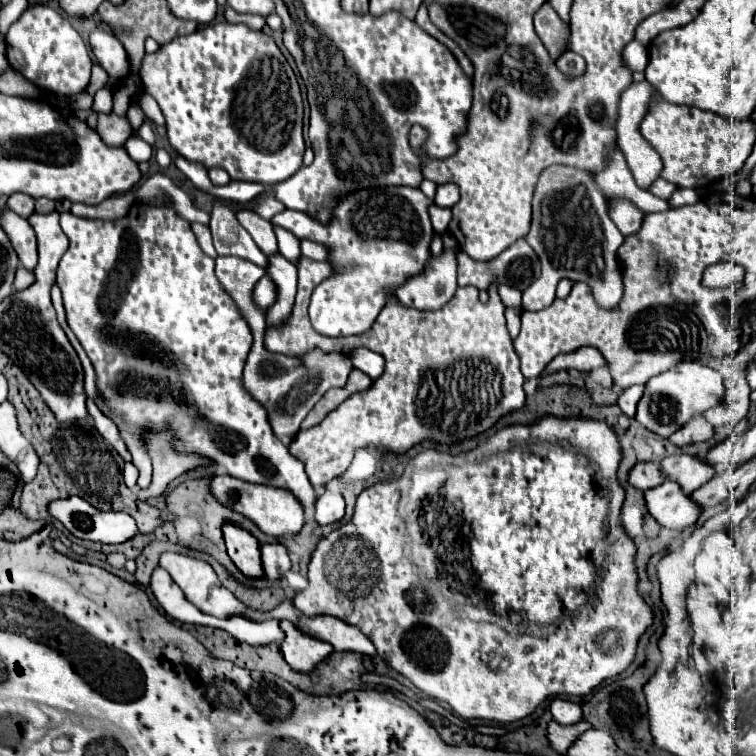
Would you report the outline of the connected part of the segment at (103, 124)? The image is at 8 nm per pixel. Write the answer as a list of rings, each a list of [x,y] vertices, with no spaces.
[[[99,114],[97,132],[109,146],[123,146],[123,142],[133,134],[133,128],[127,120],[127,116],[117,118],[117,114]]]

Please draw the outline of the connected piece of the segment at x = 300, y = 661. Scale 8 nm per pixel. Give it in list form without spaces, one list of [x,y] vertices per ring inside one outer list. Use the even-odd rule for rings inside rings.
[[[281,620],[281,628],[285,632],[285,640],[281,642],[285,662],[297,672],[313,670],[323,658],[333,652],[331,644],[301,632],[289,620]]]

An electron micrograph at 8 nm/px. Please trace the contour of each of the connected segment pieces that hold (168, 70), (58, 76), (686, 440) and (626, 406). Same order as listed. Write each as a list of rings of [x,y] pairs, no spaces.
[[[221,22],[221,24],[201,26],[199,30],[195,30],[189,36],[177,36],[169,44],[161,44],[155,54],[145,54],[141,60],[141,84],[143,84],[143,90],[157,100],[157,104],[165,116],[167,136],[169,136],[171,146],[177,150],[177,154],[185,156],[187,160],[201,162],[207,168],[213,168],[213,166],[225,168],[229,172],[231,180],[261,182],[265,186],[273,186],[277,182],[283,182],[283,180],[291,178],[301,168],[303,150],[305,150],[305,142],[303,142],[303,98],[301,98],[301,90],[299,90],[297,78],[295,78],[291,66],[287,64],[285,56],[281,54],[281,50],[277,48],[277,44],[271,36],[267,36],[263,32],[255,32],[255,30],[247,28],[245,24]]]
[[[45,4],[29,6],[19,20],[11,24],[9,32],[5,34],[5,42],[9,66],[41,88],[55,94],[77,94],[89,84],[93,66],[89,50],[71,22],[57,10]]]
[[[697,416],[697,418],[691,418],[685,426],[681,426],[681,430],[673,432],[669,440],[677,446],[685,446],[691,442],[705,442],[711,436],[713,436],[713,426],[703,416]]]
[[[631,386],[631,388],[627,388],[627,390],[619,396],[619,402],[617,402],[619,408],[621,408],[627,416],[635,416],[635,406],[637,406],[641,394],[643,394],[643,386]]]

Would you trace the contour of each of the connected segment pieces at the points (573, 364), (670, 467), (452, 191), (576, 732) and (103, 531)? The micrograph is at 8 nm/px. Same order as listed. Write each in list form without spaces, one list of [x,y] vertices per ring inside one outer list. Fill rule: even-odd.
[[[583,346],[575,352],[569,352],[569,354],[561,354],[557,356],[545,370],[545,374],[551,374],[551,372],[557,372],[557,370],[563,370],[563,368],[575,368],[575,370],[585,370],[585,372],[591,372],[599,366],[605,366],[605,358],[599,354],[597,348],[593,346]]]
[[[673,454],[663,458],[661,470],[667,480],[679,482],[685,494],[693,494],[693,490],[697,490],[715,476],[713,466],[707,466],[705,460],[699,460],[691,454]]]
[[[441,184],[437,186],[437,196],[433,200],[441,208],[453,208],[459,202],[459,190],[455,184]]]
[[[553,720],[553,722],[549,722],[547,738],[549,738],[553,750],[557,750],[559,754],[567,754],[567,748],[589,728],[593,728],[593,726],[589,726],[589,722],[585,722],[585,720],[571,724],[571,726],[561,726]]]
[[[71,496],[71,498],[65,498],[65,500],[51,502],[49,514],[53,518],[57,518],[73,536],[77,536],[81,540],[91,540],[91,542],[101,542],[101,544],[121,544],[121,542],[131,540],[137,534],[137,524],[133,522],[133,518],[129,514],[101,512],[79,496]]]

